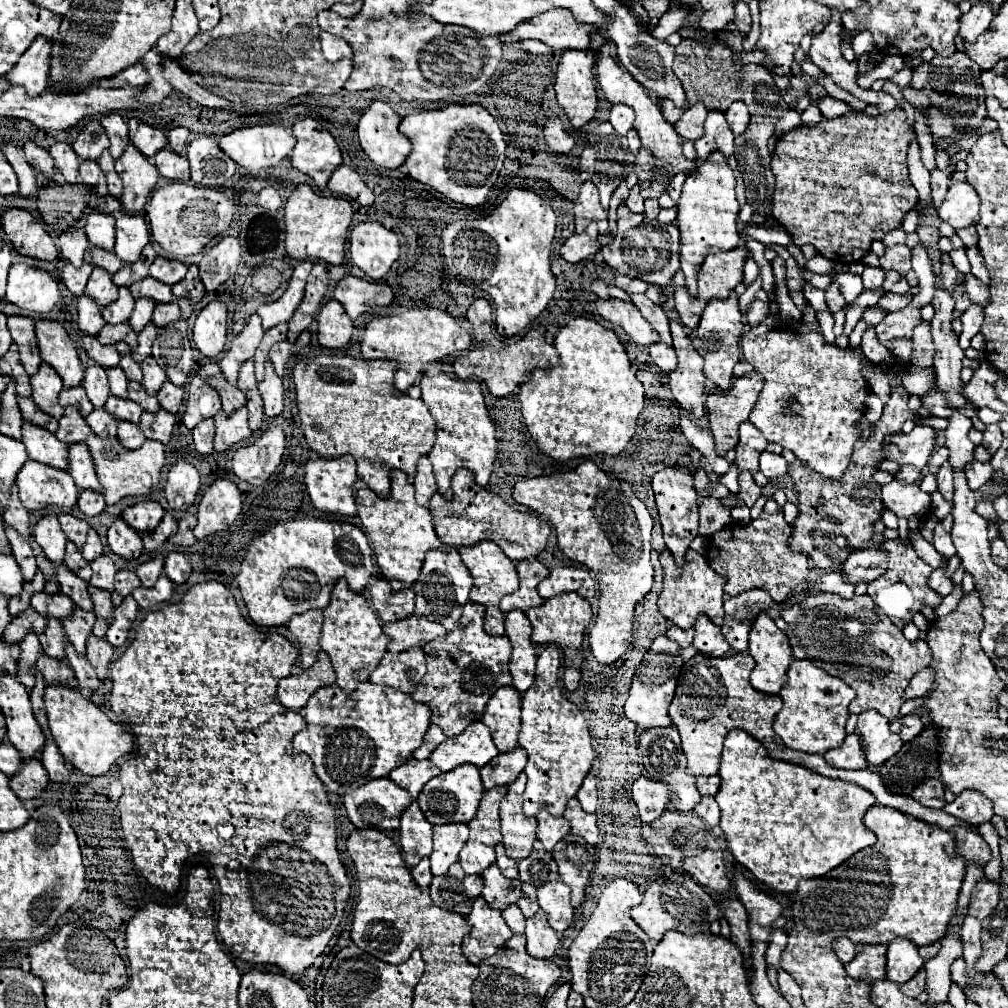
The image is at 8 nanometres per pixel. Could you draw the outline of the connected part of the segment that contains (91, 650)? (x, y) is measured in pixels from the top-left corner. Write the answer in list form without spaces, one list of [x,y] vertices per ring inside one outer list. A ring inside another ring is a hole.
[[[90,635],[88,637],[88,643],[86,643],[86,659],[92,663],[92,667],[96,669],[96,675],[100,679],[106,679],[108,665],[112,661],[112,655],[114,655],[114,647],[106,639],[100,639],[96,635]]]

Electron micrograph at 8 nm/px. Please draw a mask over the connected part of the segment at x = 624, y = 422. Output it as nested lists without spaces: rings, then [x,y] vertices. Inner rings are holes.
[[[574,317],[556,335],[554,346],[560,363],[554,369],[534,369],[530,379],[518,389],[518,399],[522,403],[524,423],[528,433],[536,441],[542,453],[554,457],[556,461],[566,461],[570,457],[588,457],[596,453],[618,455],[624,451],[632,435],[636,433],[636,421],[644,405],[644,385],[636,379],[632,363],[626,355],[624,345],[614,331],[602,327],[600,323],[584,317]]]

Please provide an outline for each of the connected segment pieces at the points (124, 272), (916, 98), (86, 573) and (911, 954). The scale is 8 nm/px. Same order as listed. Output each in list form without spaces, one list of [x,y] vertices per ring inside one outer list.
[[[148,243],[148,245],[144,247],[144,251],[142,251],[140,261],[136,261],[136,263],[124,263],[122,269],[112,277],[112,281],[114,281],[118,287],[122,287],[122,285],[130,287],[132,283],[136,283],[138,279],[144,279],[144,277],[148,275],[148,267],[150,267],[150,263],[154,261],[154,257],[156,257],[156,251],[154,251],[152,243]]]
[[[904,87],[902,93],[904,93],[904,97],[906,97],[914,107],[918,107],[918,109],[926,109],[926,107],[930,105],[928,97],[926,97],[924,93],[920,93],[920,91],[914,91],[914,89],[910,89],[910,87]]]
[[[72,541],[66,543],[66,557],[64,557],[64,565],[66,565],[70,571],[74,571],[80,579],[90,581],[90,577],[92,577],[92,569],[90,569],[88,561],[80,555],[78,547],[74,547]]]
[[[894,939],[888,945],[888,961],[886,961],[886,979],[894,983],[906,983],[916,971],[924,965],[918,955],[918,947],[908,939]]]

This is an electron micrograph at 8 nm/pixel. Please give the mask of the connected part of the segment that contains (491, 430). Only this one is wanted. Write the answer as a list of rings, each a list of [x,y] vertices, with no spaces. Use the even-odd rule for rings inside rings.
[[[436,373],[436,375],[424,375],[420,381],[420,389],[422,389],[422,401],[428,405],[438,425],[436,443],[432,451],[428,453],[434,467],[438,493],[442,493],[446,499],[452,497],[450,481],[456,469],[460,467],[470,469],[476,477],[476,483],[484,487],[492,473],[498,439],[496,439],[496,427],[488,415],[480,383],[472,379],[460,381],[460,379],[448,377],[446,373]]]

